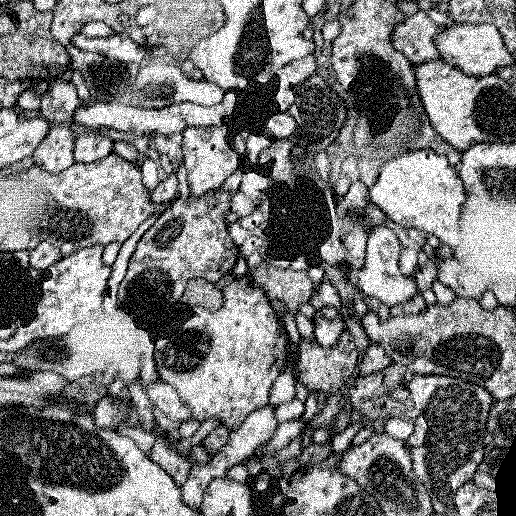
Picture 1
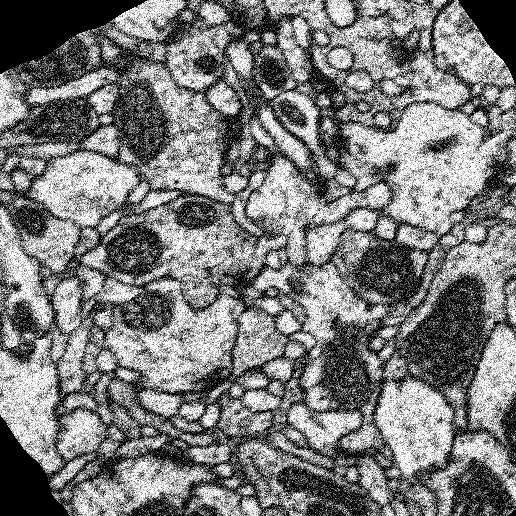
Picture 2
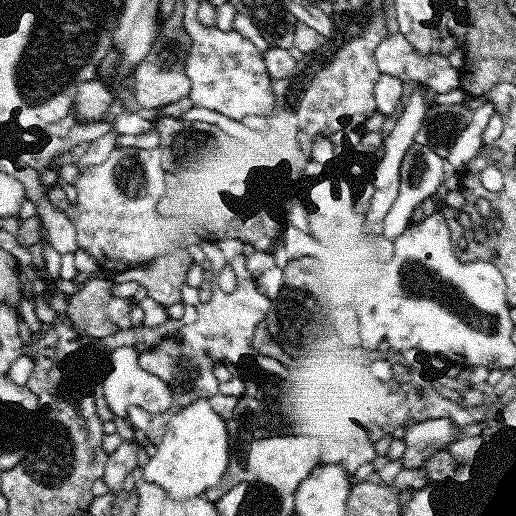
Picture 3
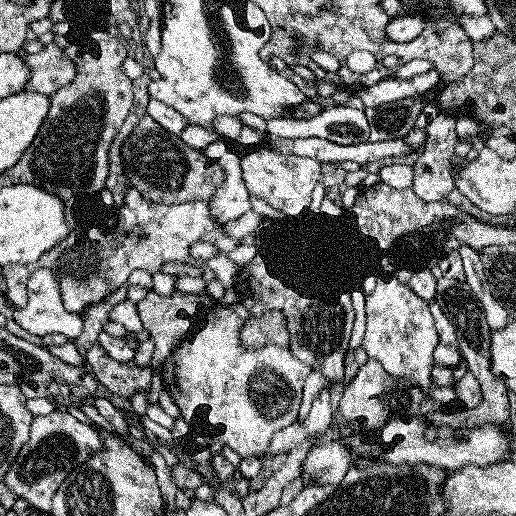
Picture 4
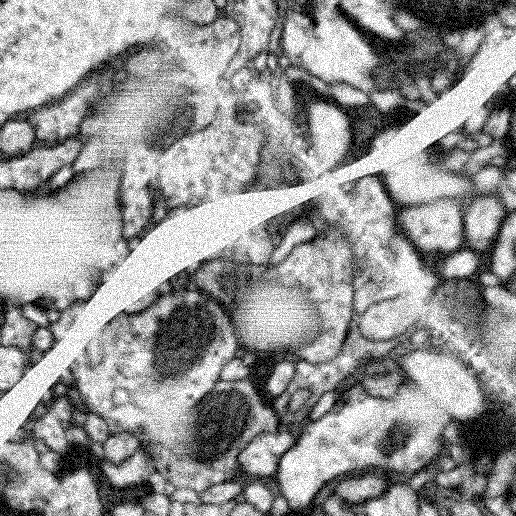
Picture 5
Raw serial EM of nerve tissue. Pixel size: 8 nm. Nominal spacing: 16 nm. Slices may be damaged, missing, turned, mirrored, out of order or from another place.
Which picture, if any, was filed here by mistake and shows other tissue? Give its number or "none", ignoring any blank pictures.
5

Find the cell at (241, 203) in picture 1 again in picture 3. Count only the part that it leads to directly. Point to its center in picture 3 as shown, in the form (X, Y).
(259, 262)

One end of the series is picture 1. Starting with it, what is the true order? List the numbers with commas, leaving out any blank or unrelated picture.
1, 3, 4, 2

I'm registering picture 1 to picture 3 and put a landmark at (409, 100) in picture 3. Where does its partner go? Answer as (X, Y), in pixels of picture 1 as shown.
(93, 123)

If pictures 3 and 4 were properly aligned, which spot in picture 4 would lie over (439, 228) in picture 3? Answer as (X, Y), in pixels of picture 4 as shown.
(289, 90)

